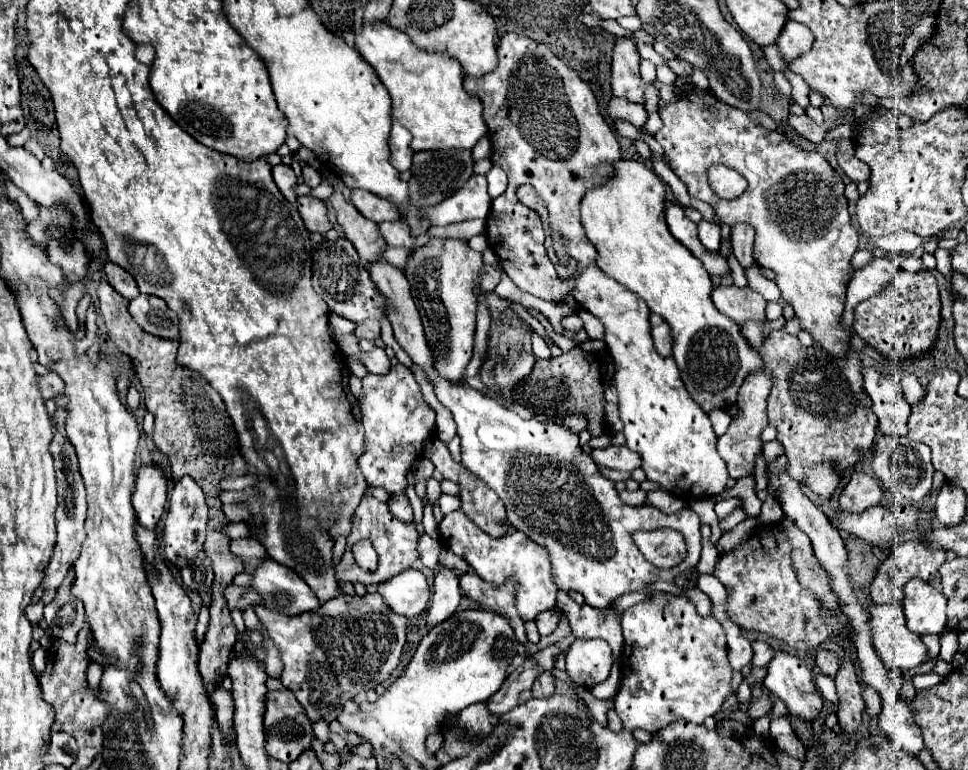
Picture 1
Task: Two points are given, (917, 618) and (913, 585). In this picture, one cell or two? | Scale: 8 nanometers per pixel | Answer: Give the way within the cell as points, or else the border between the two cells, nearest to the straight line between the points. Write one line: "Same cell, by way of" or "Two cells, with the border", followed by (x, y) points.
Same cell, by way of (920, 588)

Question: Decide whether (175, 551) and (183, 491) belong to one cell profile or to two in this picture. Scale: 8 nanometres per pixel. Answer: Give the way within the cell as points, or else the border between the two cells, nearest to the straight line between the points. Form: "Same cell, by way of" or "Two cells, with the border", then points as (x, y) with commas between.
Same cell, by way of (176, 508)

